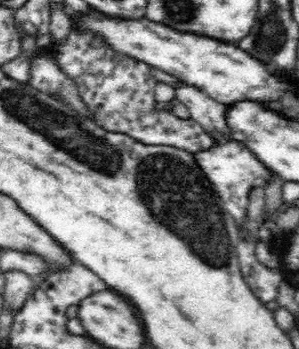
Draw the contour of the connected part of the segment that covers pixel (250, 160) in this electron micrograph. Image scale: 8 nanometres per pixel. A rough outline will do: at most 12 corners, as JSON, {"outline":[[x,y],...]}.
{"outline":[[233,139],[193,156],[237,226],[272,176]]}

